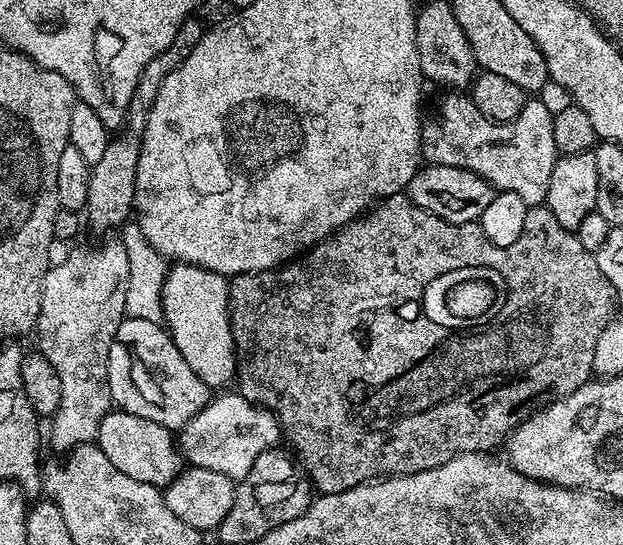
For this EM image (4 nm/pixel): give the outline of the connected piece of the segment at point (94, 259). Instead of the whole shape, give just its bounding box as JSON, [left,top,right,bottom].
[37,239,129,455]

